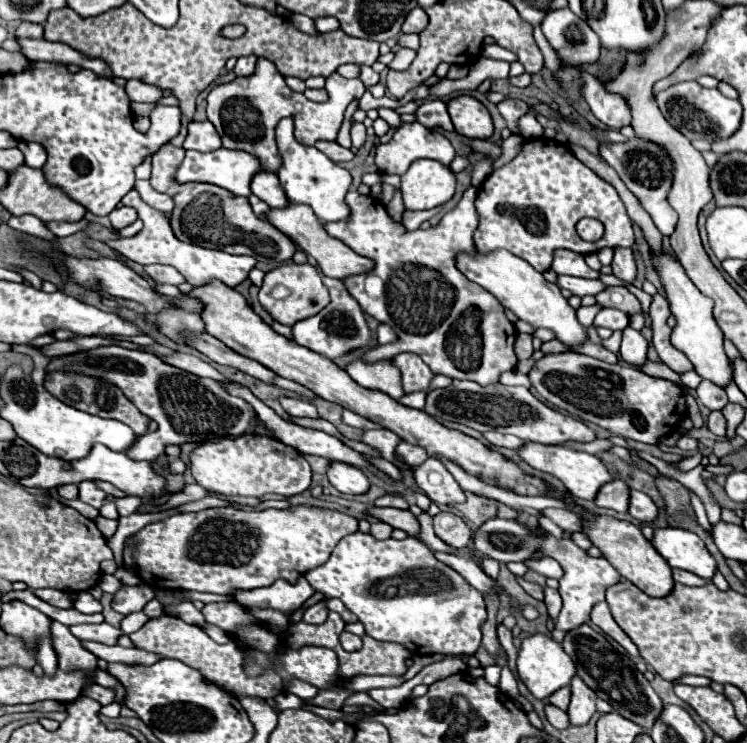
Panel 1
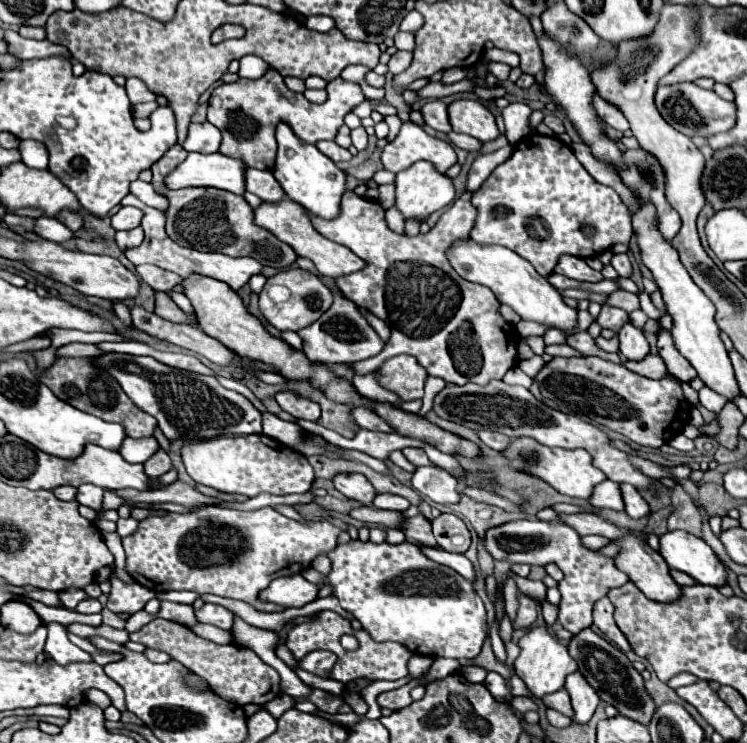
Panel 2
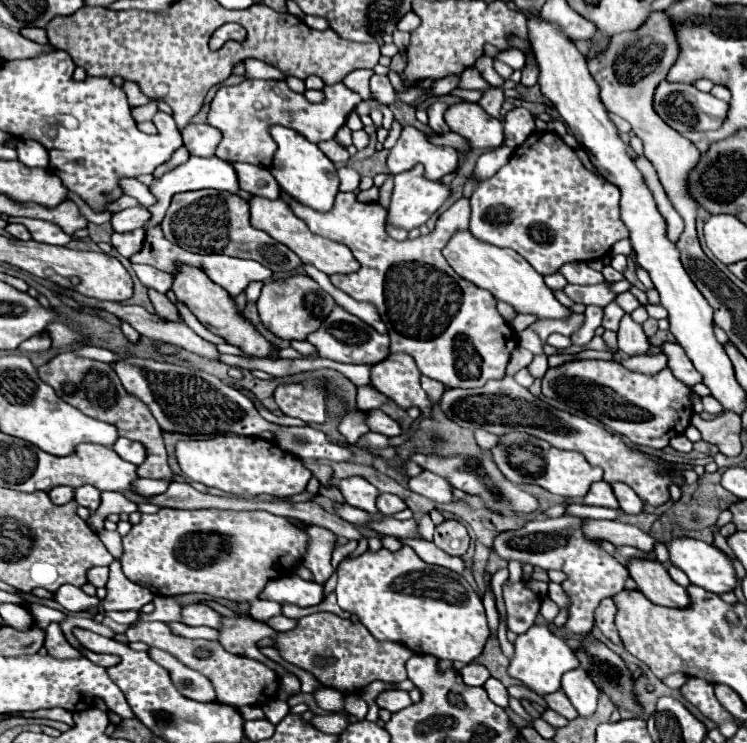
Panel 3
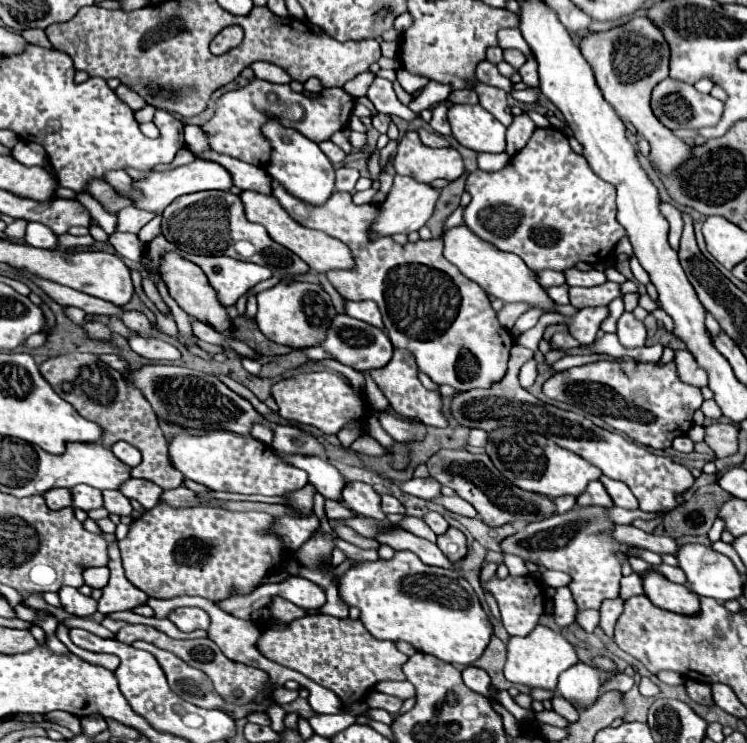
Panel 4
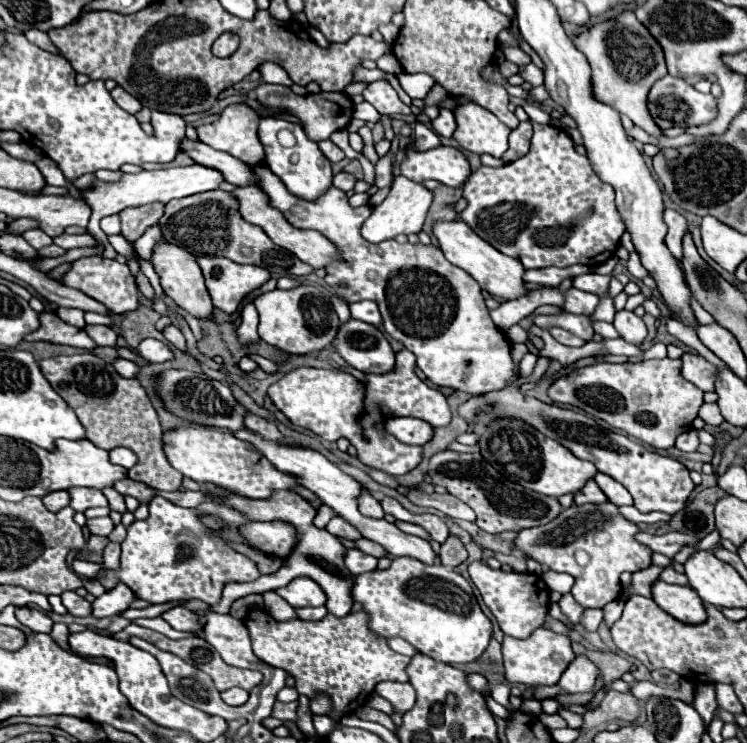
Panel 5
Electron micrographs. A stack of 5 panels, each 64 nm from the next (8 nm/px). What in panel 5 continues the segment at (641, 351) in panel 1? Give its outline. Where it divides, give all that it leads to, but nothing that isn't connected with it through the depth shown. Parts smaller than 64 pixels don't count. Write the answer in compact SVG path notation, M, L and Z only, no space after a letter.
M628 310L616 312L614 328L618 330L622 340L636 344L636 346L640 346L646 338L646 324L642 322L642 318L638 318L634 312L628 312Z

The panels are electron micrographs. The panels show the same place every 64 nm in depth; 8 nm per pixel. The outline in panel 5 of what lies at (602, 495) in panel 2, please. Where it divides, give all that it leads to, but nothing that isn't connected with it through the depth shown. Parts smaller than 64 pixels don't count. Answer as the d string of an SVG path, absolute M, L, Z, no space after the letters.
M588 480L588 484L580 490L580 492L576 492L574 494L574 502L578 504L578 506L582 506L582 504L604 504L608 498L606 498L606 494L600 490L600 486L594 482L594 480Z

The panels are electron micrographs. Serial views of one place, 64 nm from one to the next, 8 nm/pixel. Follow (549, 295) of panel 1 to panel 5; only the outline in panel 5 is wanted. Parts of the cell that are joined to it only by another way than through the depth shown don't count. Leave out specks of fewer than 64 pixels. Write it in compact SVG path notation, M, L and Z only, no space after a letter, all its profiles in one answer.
M462 220L436 222L434 236L438 238L438 246L442 248L446 260L452 262L454 266L460 266L464 272L468 272L480 284L480 288L484 292L488 292L496 298L502 298L502 300L516 300L520 296L530 294L530 290L526 288L526 282L522 278L526 270L522 268L520 260L514 260L512 256L498 252L494 246L490 246L480 236L476 236L472 232L472 228L468 228L468 224L464 224Z

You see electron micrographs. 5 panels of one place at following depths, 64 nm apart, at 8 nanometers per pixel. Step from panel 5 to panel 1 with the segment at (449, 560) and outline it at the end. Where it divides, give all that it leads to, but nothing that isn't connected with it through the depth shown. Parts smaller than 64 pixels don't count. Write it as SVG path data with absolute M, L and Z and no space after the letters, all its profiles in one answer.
M438 512L434 516L434 532L450 546L462 548L470 542L472 530L466 526L466 522L454 514L454 512Z

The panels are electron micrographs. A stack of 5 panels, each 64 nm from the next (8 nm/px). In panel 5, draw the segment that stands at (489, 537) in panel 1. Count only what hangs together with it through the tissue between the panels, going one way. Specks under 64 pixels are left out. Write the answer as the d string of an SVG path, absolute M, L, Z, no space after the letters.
M612 502L584 504L562 510L548 524L524 528L512 542L512 550L548 566L550 570L574 576L574 600L582 608L602 608L604 604L620 598L622 572L636 572L650 566L652 550L634 540L636 532L636 524L624 520L618 512L618 506Z

